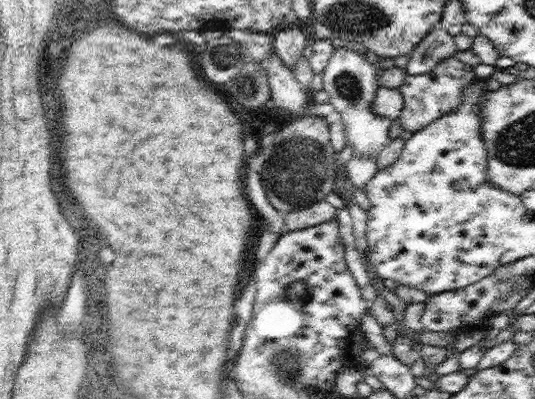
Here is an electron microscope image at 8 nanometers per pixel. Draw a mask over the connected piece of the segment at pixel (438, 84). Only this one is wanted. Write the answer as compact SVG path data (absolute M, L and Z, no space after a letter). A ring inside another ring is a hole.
M457 54L439 62L431 72L425 72L425 74L419 74L419 76L407 74L403 78L401 88L399 88L401 94L403 94L403 110L401 110L401 116L399 116L401 128L415 134L415 132L427 128L427 124L433 124L439 118L457 112L461 108L461 100L463 100L463 94L467 92L467 88L475 86L479 82L481 82L481 78L477 78L473 74L473 68L463 64L457 58Z

